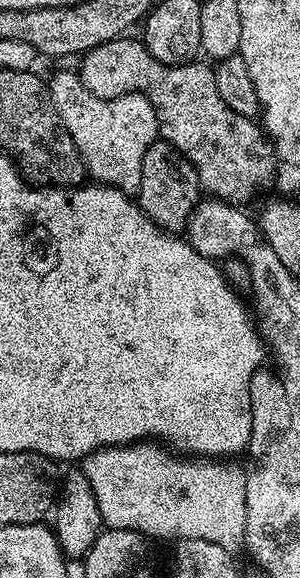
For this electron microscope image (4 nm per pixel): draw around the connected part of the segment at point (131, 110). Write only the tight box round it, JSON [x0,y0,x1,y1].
[46,69,158,196]

